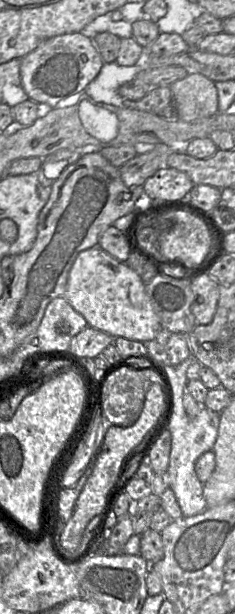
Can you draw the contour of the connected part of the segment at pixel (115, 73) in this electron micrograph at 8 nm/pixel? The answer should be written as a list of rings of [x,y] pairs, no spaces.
[[[115,61],[104,62],[99,74],[86,86],[83,94],[97,102],[122,108],[124,99],[119,95],[118,89],[132,81],[140,70],[141,62],[131,67],[120,66]]]

